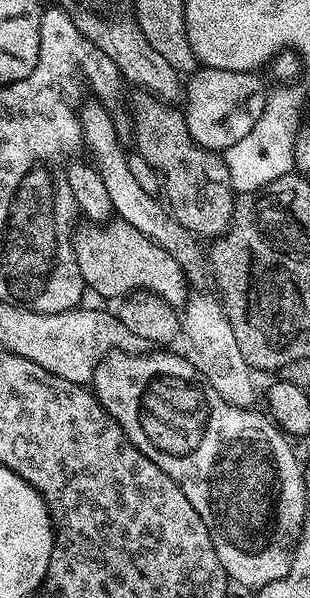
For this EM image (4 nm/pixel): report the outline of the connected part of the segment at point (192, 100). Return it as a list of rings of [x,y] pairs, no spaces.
[[[205,65],[191,72],[186,79],[182,114],[192,140],[198,145],[202,145],[207,151],[217,153],[223,153],[227,147],[234,145],[234,141],[242,141],[242,137],[246,137],[246,133],[250,133],[250,129],[254,129],[258,117],[262,117],[262,109],[269,100],[269,96],[264,95],[264,83],[259,79],[260,77],[255,71],[227,71]]]

